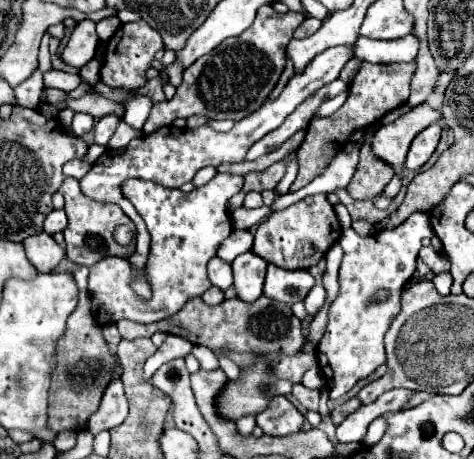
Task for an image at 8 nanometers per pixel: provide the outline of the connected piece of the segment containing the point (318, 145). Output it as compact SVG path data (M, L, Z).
M362 62L358 74L354 76L354 80L348 86L348 98L340 106L340 110L336 110L332 116L324 116L324 118L316 116L310 122L302 146L296 150L298 176L296 176L294 184L290 186L290 192L304 188L316 176L324 174L324 170L330 166L332 158L340 152L342 146L346 146L350 142L350 136L356 130L372 126L390 110L406 104L408 92L410 92L410 80L412 80L414 72L416 72L416 62L400 62L400 64L398 62L394 62L394 64Z

